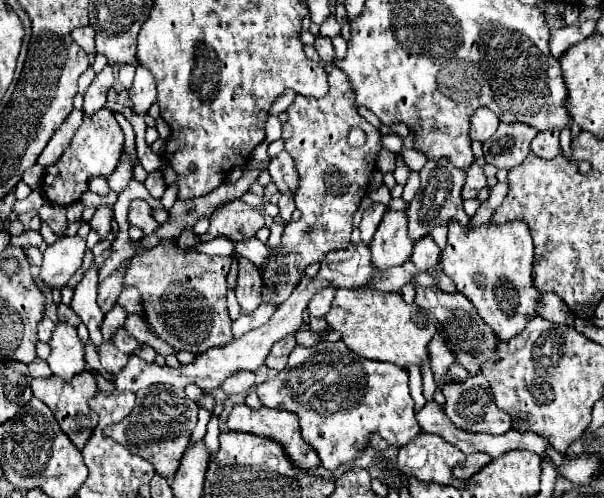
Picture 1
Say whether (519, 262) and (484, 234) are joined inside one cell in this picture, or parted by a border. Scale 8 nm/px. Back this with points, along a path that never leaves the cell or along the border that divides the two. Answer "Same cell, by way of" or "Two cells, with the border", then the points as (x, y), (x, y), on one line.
Same cell, by way of (507, 249)

